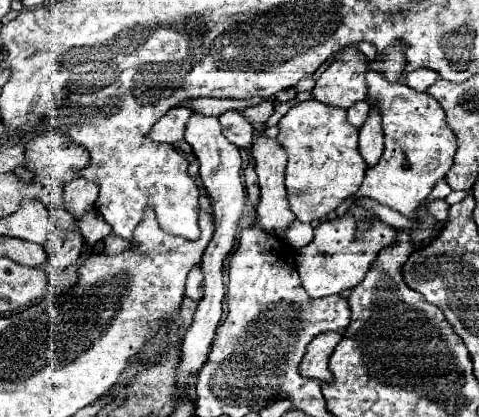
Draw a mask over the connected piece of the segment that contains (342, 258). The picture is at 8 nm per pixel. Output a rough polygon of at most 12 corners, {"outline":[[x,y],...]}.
{"outline":[[354,218],[314,228],[296,252],[308,296],[324,298],[364,280],[396,230],[374,222],[356,238]]}

